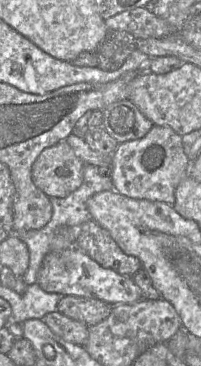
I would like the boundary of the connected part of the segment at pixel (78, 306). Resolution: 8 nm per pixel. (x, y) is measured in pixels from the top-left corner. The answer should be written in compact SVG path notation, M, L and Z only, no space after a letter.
M65 295L59 300L57 311L91 327L105 320L113 305L94 298Z

